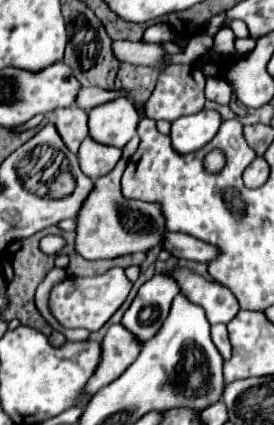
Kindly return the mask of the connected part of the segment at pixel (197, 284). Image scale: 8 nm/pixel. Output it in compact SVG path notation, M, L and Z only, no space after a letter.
M188 269L172 271L174 279L178 281L182 293L190 295L190 301L204 307L208 321L214 323L228 323L240 311L236 295L216 281L206 281L204 277L190 273Z

